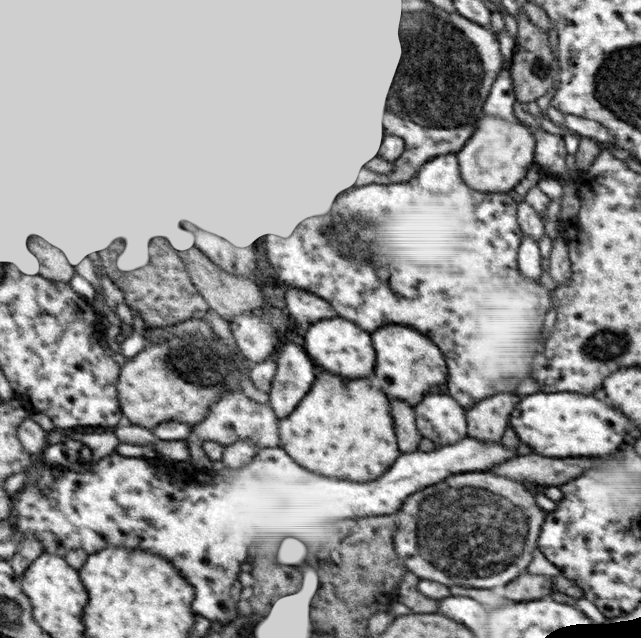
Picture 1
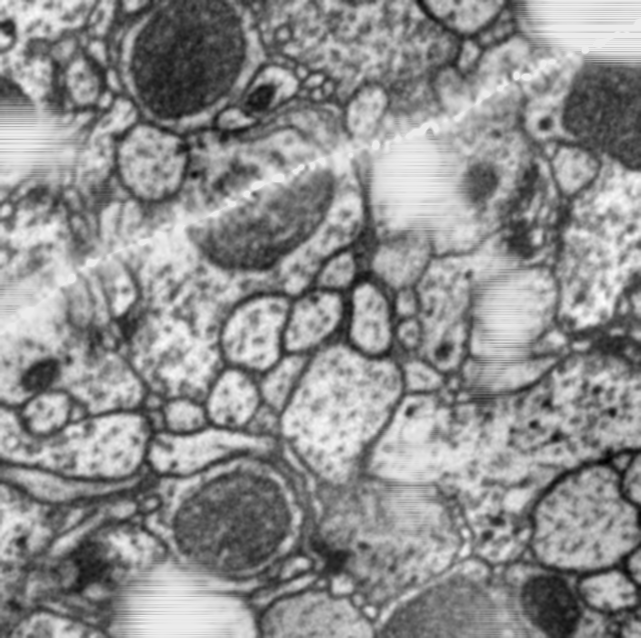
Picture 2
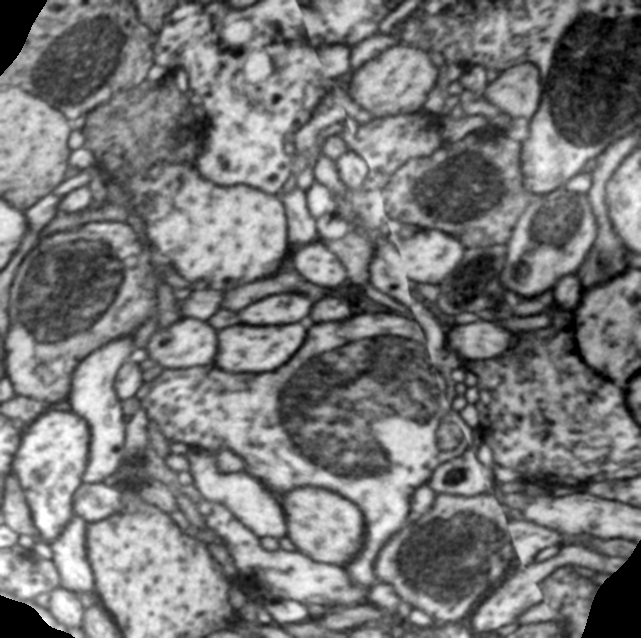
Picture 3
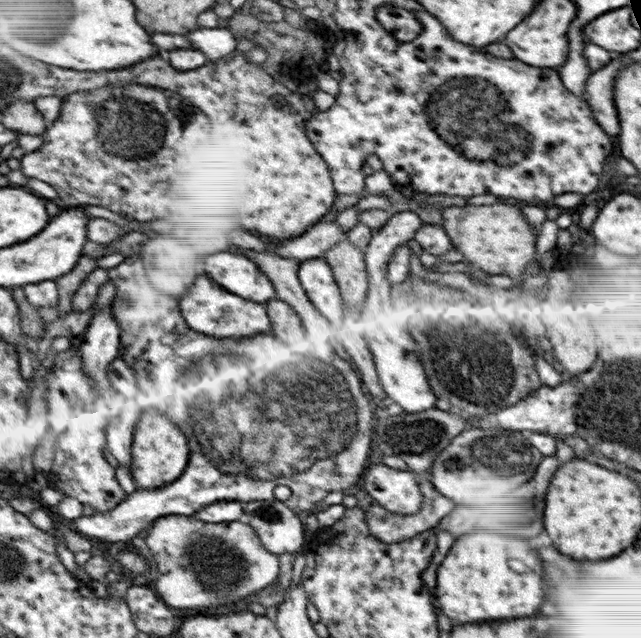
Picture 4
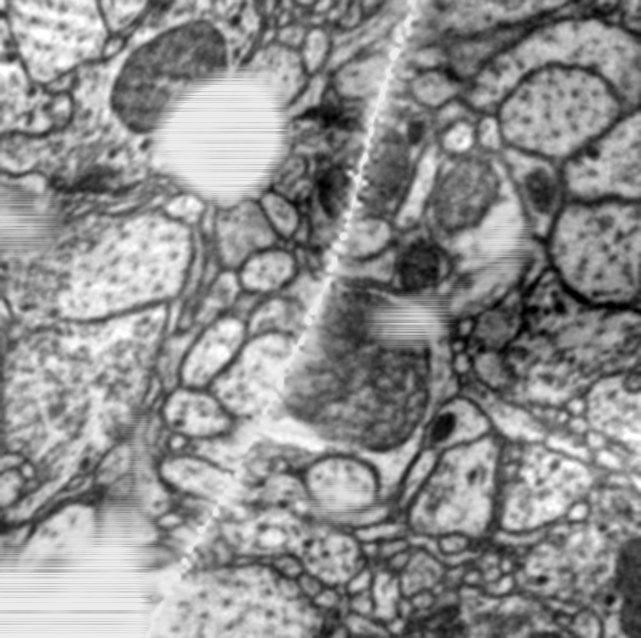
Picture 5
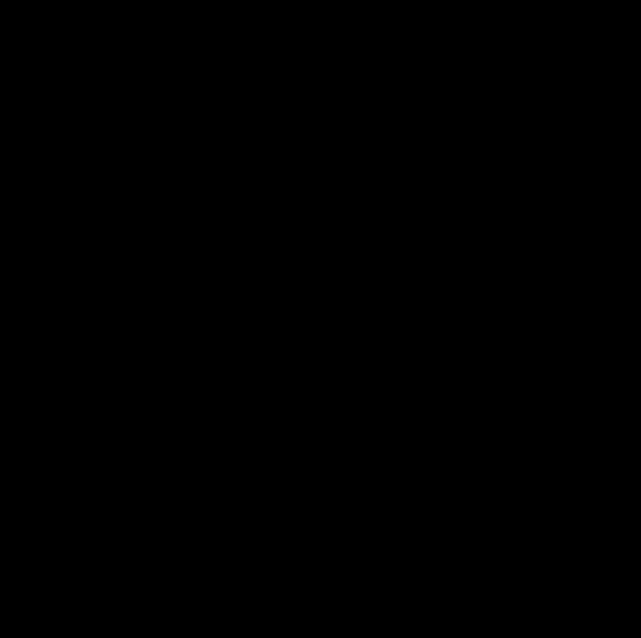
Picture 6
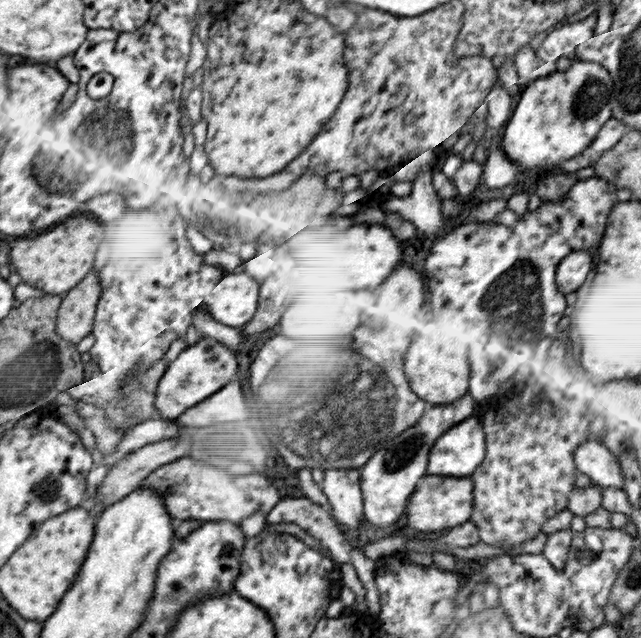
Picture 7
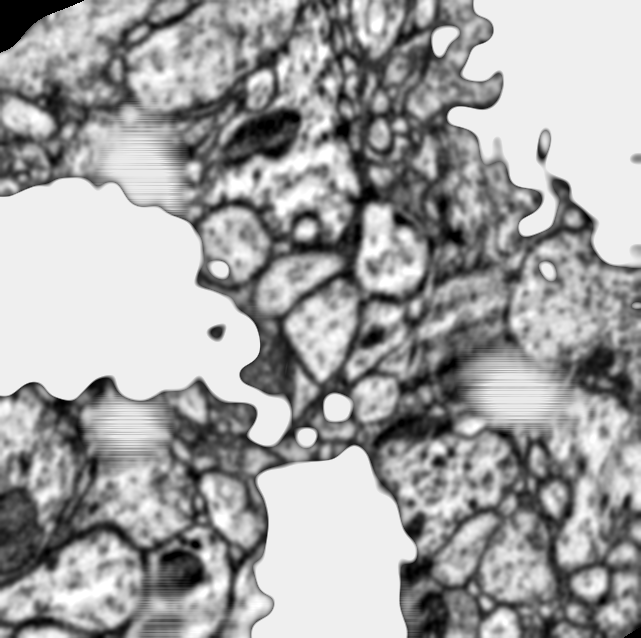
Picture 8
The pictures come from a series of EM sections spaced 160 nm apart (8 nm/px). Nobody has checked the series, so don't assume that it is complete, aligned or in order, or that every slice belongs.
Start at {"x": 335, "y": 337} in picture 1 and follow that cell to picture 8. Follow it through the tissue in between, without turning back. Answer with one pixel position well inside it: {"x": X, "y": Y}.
{"x": 393, "y": 263}

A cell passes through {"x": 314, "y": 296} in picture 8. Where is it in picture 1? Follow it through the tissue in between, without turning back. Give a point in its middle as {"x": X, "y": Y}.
{"x": 408, "y": 364}

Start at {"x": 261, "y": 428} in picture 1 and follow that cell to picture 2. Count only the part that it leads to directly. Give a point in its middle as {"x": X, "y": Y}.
{"x": 446, "y": 289}

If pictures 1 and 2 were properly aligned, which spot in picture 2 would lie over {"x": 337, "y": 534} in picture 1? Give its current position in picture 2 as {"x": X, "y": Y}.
{"x": 365, "y": 492}

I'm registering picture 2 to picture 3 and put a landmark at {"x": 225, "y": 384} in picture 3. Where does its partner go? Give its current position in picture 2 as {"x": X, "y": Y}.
{"x": 211, "y": 327}

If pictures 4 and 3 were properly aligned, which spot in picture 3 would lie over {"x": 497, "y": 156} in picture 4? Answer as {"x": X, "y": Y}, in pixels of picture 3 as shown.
{"x": 348, "y": 10}

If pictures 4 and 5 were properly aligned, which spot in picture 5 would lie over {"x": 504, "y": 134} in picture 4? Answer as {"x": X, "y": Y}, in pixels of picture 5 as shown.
{"x": 188, "y": 57}

